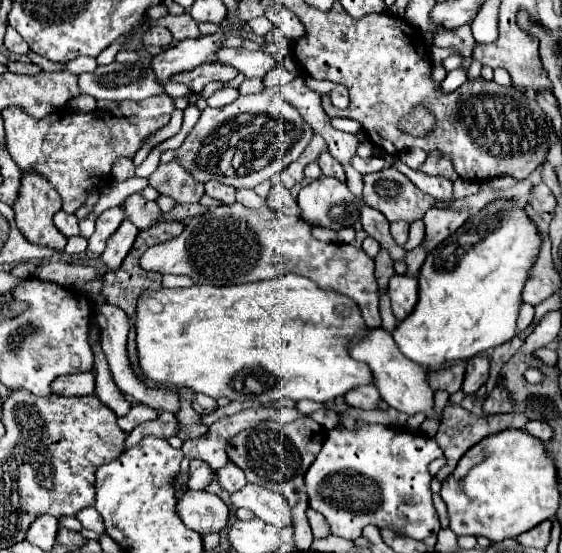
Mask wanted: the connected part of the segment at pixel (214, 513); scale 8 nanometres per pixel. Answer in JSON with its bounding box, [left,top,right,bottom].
[177,490,229,536]

